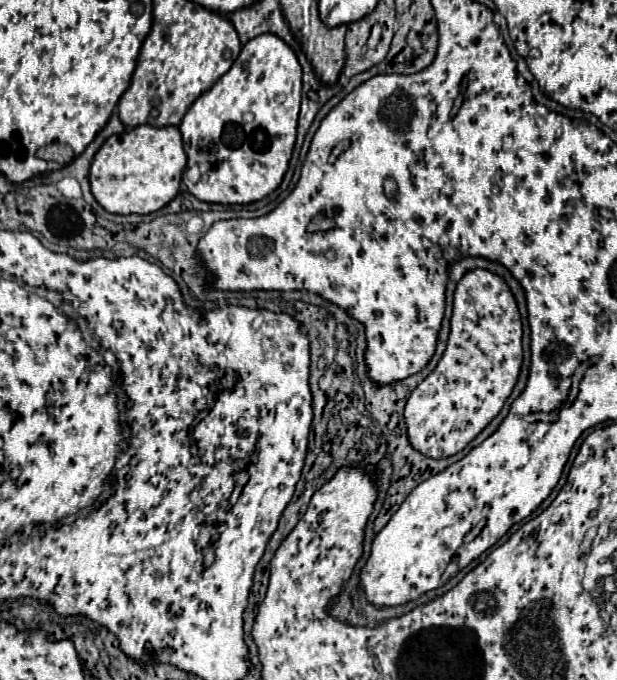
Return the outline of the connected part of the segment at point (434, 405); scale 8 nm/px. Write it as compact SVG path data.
M488 270L464 274L454 294L446 352L426 380L412 390L404 408L412 448L436 460L462 452L504 406L518 380L520 364L522 322L508 286Z

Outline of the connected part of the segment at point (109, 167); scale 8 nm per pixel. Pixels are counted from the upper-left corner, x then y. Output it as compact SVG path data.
M136 126L114 134L94 156L90 188L96 202L112 214L152 214L170 204L180 192L180 178L186 166L180 130L174 126Z

